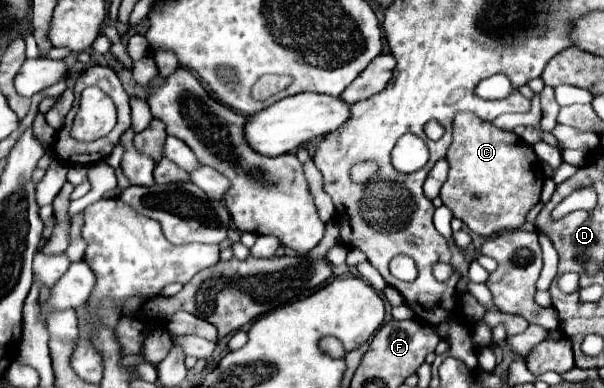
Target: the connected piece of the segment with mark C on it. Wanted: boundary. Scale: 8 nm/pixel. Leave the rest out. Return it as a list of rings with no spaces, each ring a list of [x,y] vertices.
[[[459,113],[453,121],[453,143],[447,161],[451,169],[441,187],[443,205],[481,237],[521,227],[529,209],[539,203],[543,189],[541,165],[535,151],[515,133],[501,131],[471,113]]]

